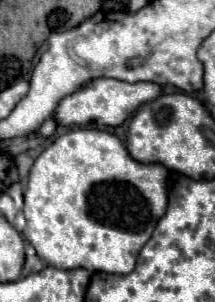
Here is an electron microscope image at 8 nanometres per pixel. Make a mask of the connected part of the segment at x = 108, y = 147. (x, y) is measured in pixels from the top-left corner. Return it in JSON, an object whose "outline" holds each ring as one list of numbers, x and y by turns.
{"outline":[[77,128,59,136,41,152,29,172,25,190,27,226,25,240,35,248,37,256,53,268,85,268,89,272,129,274,143,244,151,238,157,220,167,210,167,174,161,164,141,164,129,156,123,142,97,128]]}

